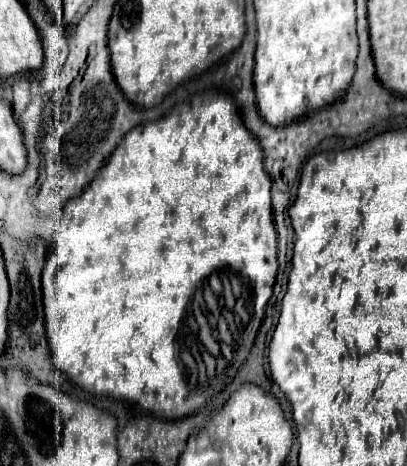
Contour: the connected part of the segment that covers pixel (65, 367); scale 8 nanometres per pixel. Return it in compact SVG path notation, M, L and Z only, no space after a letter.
M221 90L199 93L177 105L168 116L130 130L130 136L122 140L118 152L110 158L110 164L98 172L94 184L90 184L82 196L66 202L56 246L42 272L46 336L56 368L88 392L124 400L132 406L140 406L146 414L158 414L166 420L188 418L196 414L214 394L222 392L250 354L276 282L278 232L272 218L270 184L272 182L264 172L264 152L258 140L254 140L254 136L246 130L232 98L222 94Z

